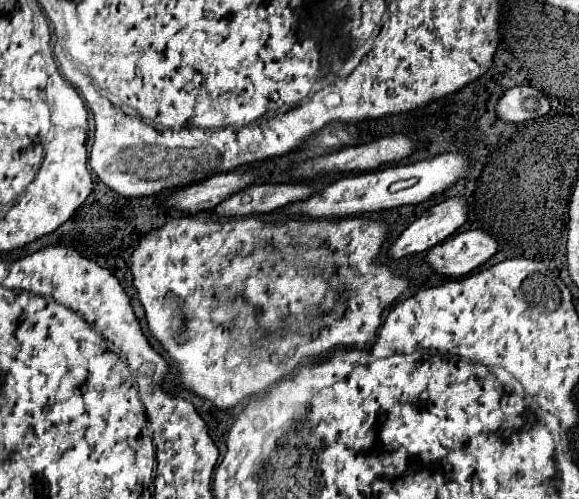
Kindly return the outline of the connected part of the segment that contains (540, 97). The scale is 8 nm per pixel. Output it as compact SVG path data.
M530 85L508 89L496 103L496 117L508 123L544 117L550 111L550 101L542 91Z

